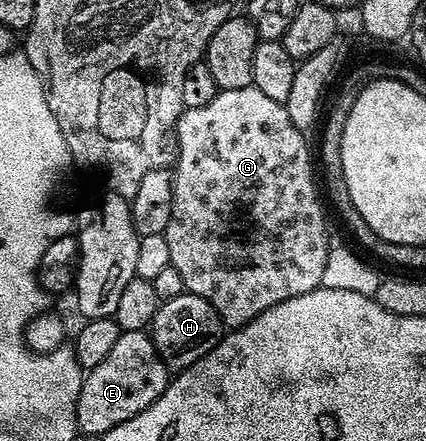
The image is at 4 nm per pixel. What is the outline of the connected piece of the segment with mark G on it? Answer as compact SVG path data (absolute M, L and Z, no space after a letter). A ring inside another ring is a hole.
M255 87L240 88L239 90L220 90L215 98L211 98L211 102L207 102L207 106L195 106L194 108L185 108L181 113L181 117L175 125L175 140L177 136L177 168L172 169L173 173L173 197L171 198L171 222L167 222L167 230L163 237L165 243L165 252L169 255L168 263L175 270L179 270L179 278L183 278L186 292L194 292L199 294L199 298L207 298L207 302L211 302L211 306L215 306L215 310L219 314L222 325L226 329L232 330L242 328L247 322L251 322L259 314L263 314L263 310L267 310L271 306L275 306L279 302L283 302L287 298L295 298L299 294L307 294L311 290L321 287L321 271L327 262L327 254L331 247L331 239L329 240L329 232L325 229L325 212L321 209L321 200L317 197L317 188L319 192L319 184L313 181L313 164L315 168L315 160L309 157L309 144L306 133L301 132L291 122L291 118L285 110L284 104L275 102L275 98L267 98L267 94L263 94L263 90Z

